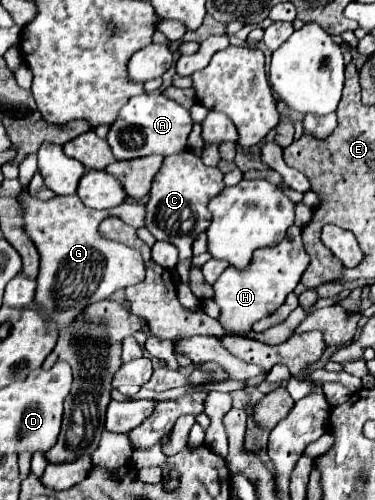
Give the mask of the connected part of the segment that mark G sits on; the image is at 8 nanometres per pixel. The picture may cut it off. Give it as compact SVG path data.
M28 156L20 164L18 180L22 190L16 200L22 210L24 230L40 254L40 274L36 280L38 286L34 300L48 322L54 322L58 330L66 330L92 302L106 300L116 290L124 290L144 280L144 260L140 252L124 244L104 240L98 234L98 224L106 216L118 216L126 224L144 224L144 204L122 202L110 210L94 210L84 206L76 194L54 196L48 202L40 202L28 192L28 184L34 174L36 156Z

